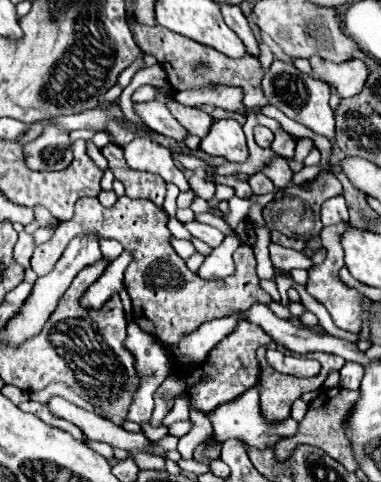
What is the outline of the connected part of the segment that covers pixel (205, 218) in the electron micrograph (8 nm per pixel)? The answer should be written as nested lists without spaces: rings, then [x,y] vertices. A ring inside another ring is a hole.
[[[198,213],[195,214],[195,218],[201,223],[205,223],[215,228],[219,228],[219,230],[221,230],[226,236],[232,233],[229,225],[221,217],[215,216],[212,213]]]

